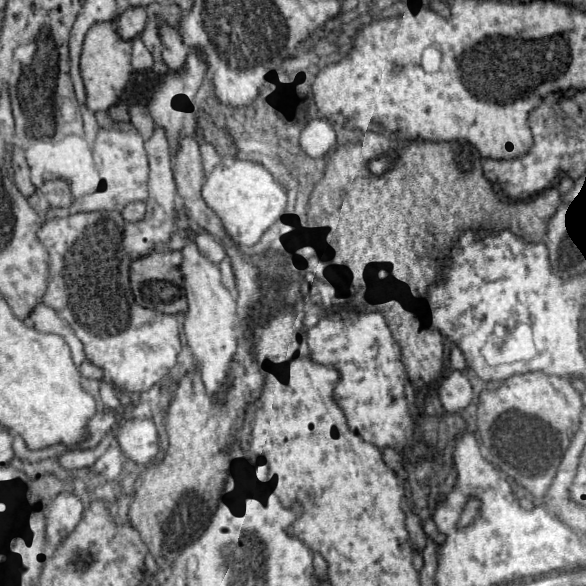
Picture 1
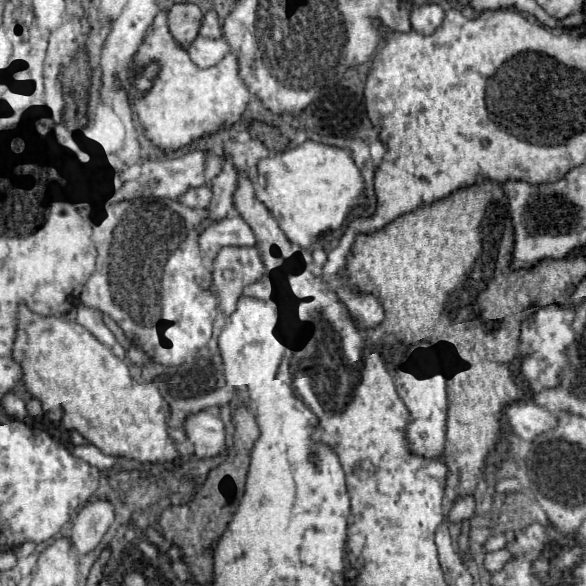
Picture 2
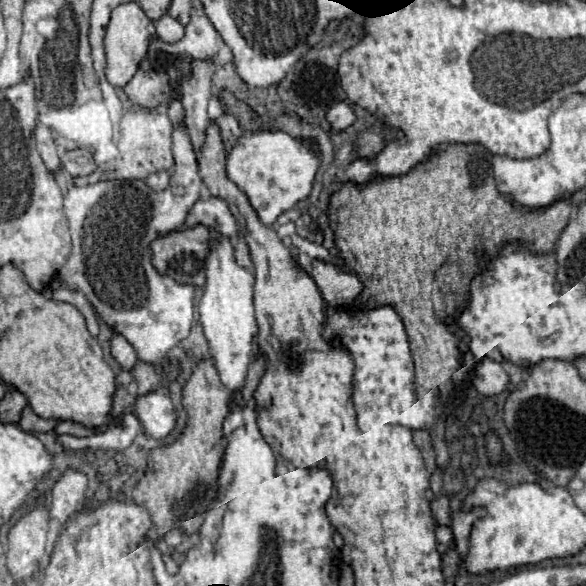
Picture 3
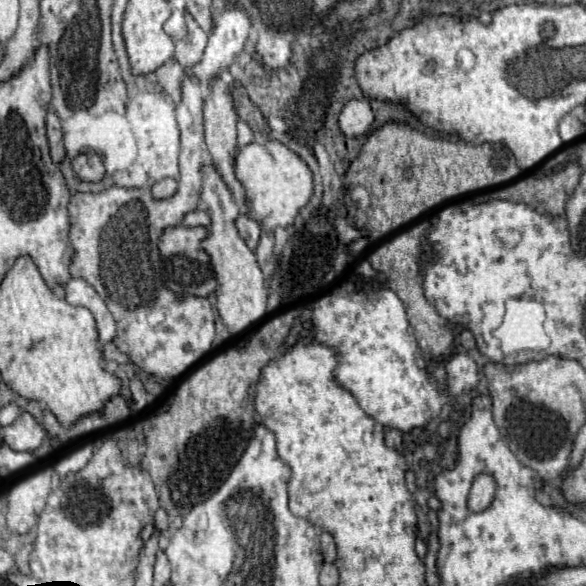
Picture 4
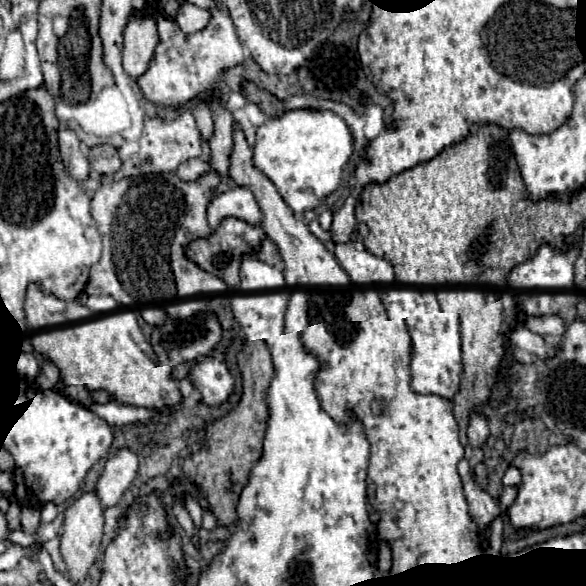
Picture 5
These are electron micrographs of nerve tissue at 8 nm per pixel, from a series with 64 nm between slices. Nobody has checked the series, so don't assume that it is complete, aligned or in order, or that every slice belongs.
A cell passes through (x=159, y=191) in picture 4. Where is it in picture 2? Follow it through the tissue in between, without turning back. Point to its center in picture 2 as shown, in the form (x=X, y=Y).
(x=201, y=197)

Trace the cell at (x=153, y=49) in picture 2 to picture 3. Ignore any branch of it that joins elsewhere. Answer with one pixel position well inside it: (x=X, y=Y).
(x=159, y=75)

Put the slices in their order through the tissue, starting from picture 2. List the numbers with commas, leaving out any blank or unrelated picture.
2, 5, 3, 1, 4

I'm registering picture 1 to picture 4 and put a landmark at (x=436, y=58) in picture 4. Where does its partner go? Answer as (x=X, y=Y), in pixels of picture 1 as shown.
(x=402, y=61)

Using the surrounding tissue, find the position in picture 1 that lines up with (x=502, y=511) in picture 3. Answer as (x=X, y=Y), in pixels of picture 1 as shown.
(x=480, y=525)

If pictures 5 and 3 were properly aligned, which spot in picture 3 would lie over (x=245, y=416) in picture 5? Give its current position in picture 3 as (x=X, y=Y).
(x=194, y=451)

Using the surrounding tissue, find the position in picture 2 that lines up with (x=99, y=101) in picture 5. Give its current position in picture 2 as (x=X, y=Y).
(x=103, y=127)

